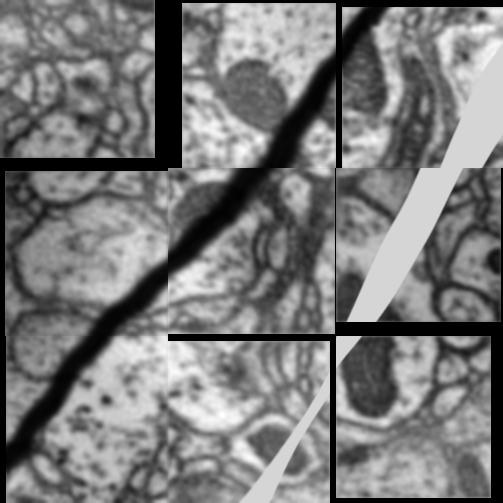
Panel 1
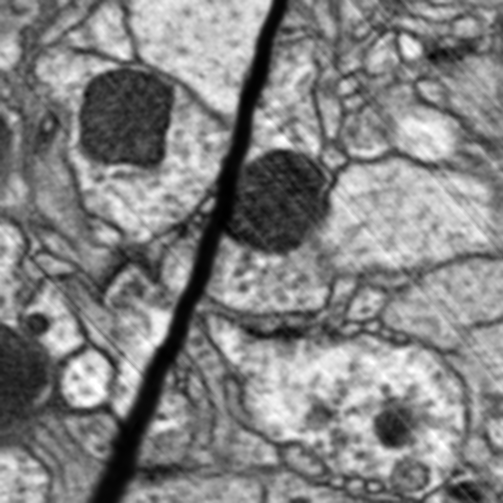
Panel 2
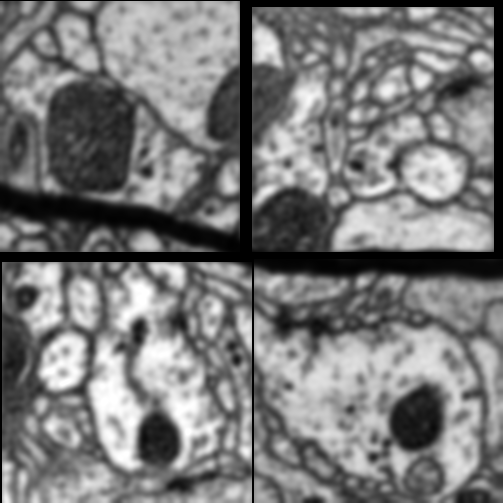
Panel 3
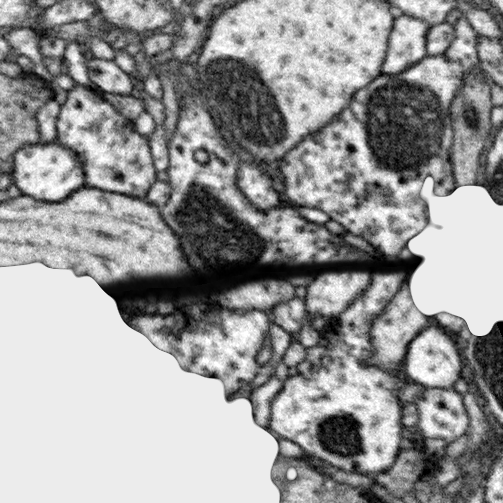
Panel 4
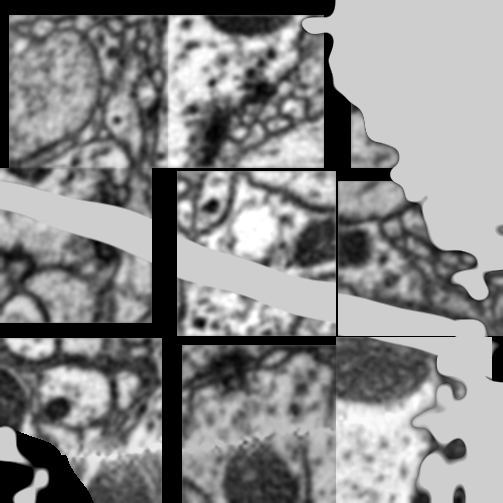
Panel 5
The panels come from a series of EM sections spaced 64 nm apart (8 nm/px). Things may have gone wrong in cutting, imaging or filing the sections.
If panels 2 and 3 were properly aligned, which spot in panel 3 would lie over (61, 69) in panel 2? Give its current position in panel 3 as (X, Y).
(25, 79)

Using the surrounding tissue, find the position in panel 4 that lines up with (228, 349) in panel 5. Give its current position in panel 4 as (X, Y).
(337, 252)

